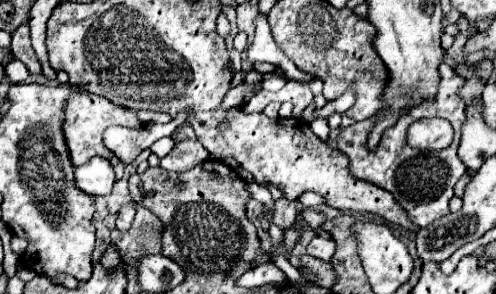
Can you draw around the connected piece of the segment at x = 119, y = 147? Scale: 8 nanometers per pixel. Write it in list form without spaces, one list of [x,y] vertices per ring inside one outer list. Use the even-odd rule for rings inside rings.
[[[174,120],[170,124],[148,124],[136,130],[112,126],[104,132],[104,146],[108,146],[108,150],[112,150],[122,164],[130,164],[152,142],[156,142],[162,136],[170,136],[176,126],[178,124]]]

